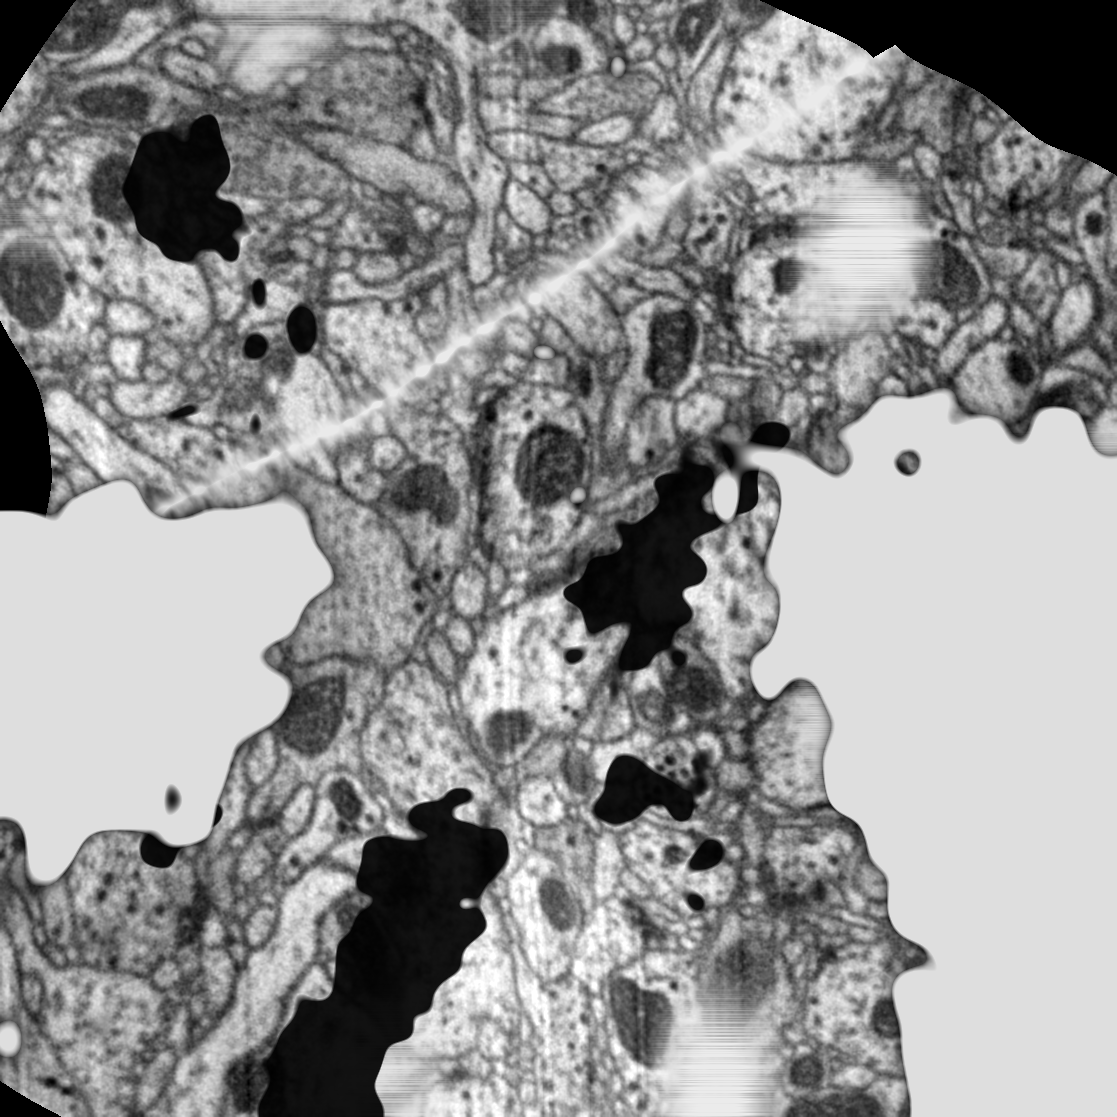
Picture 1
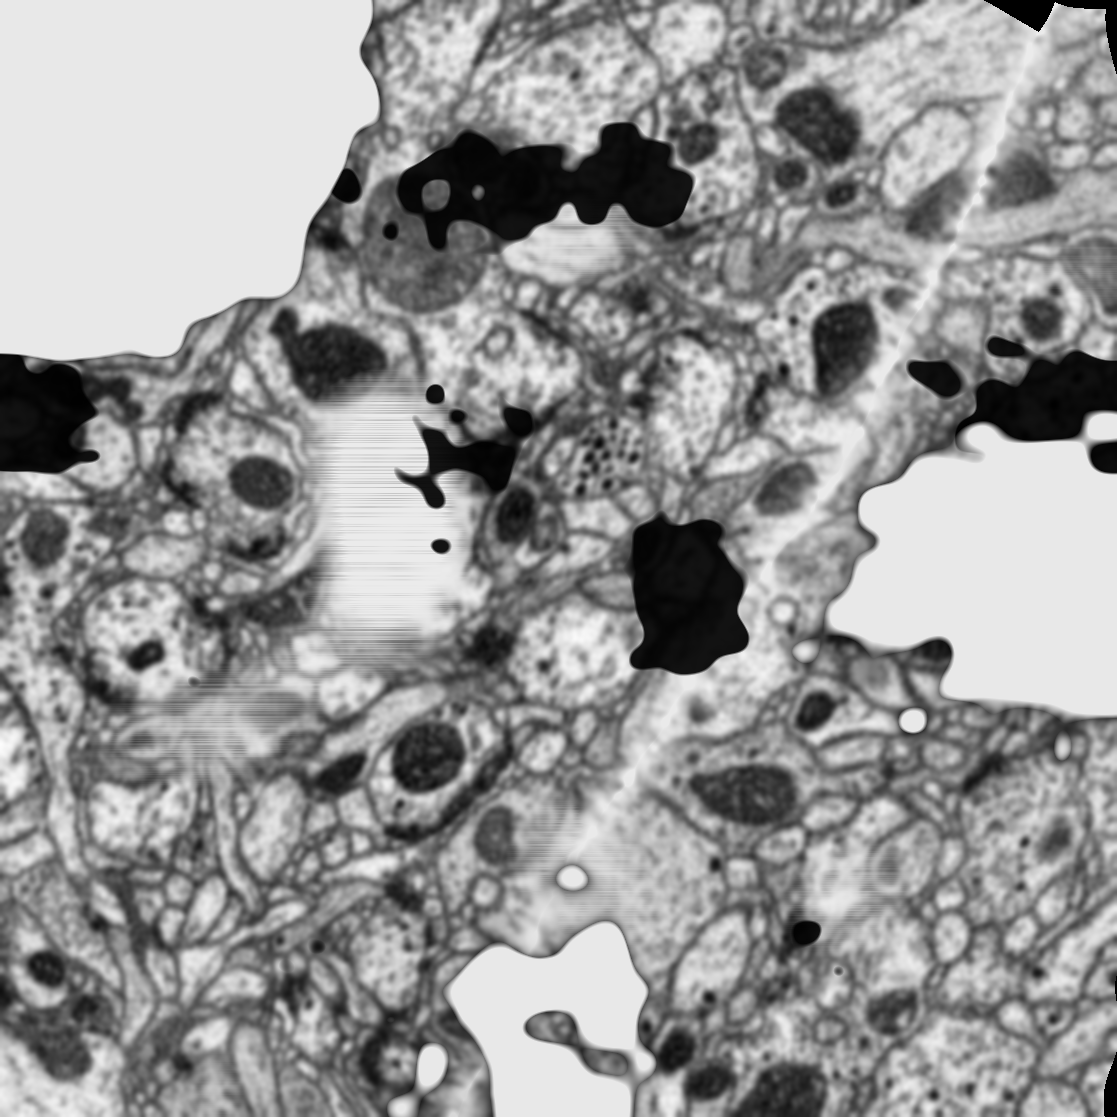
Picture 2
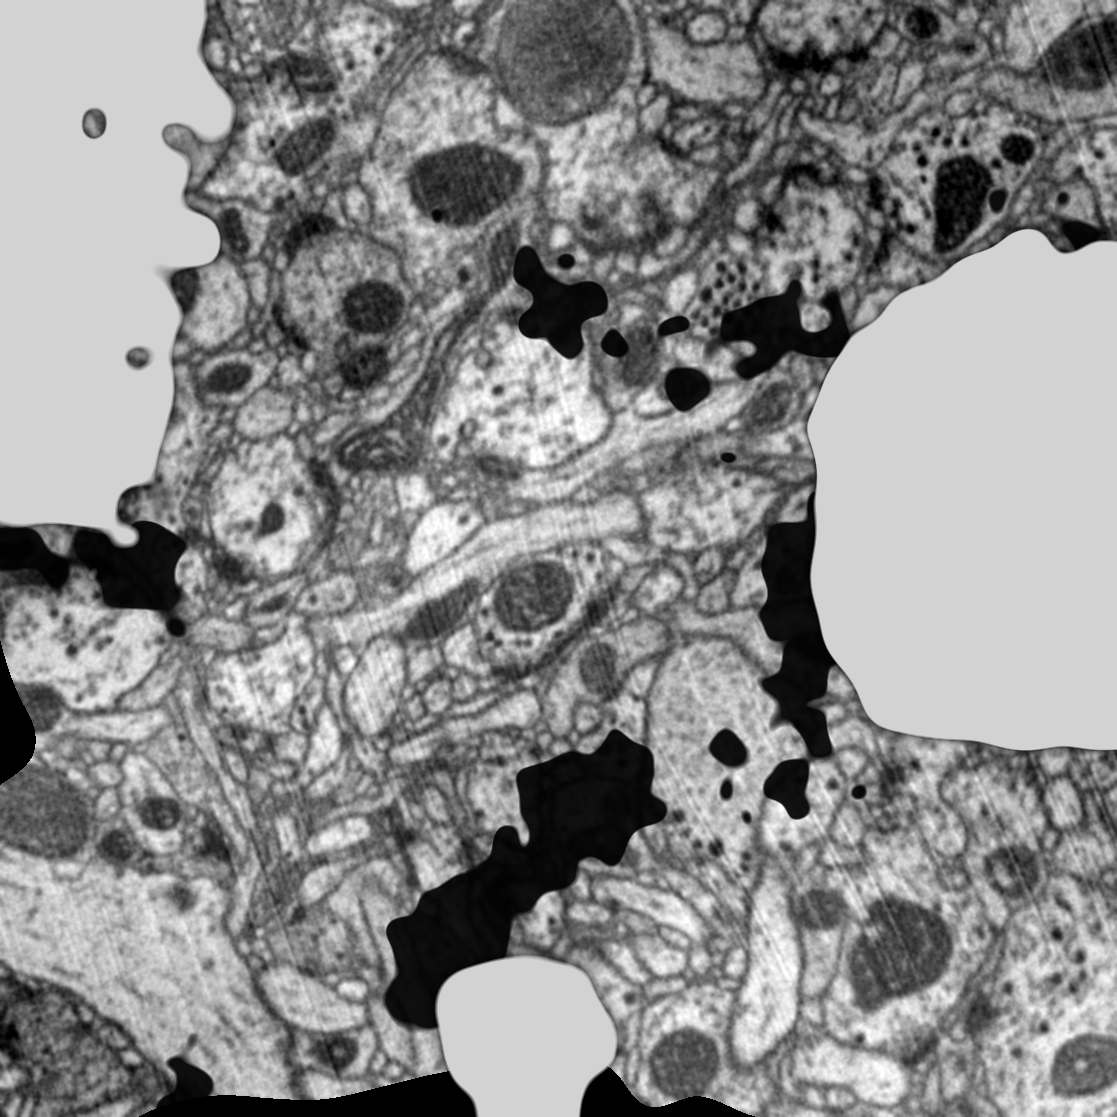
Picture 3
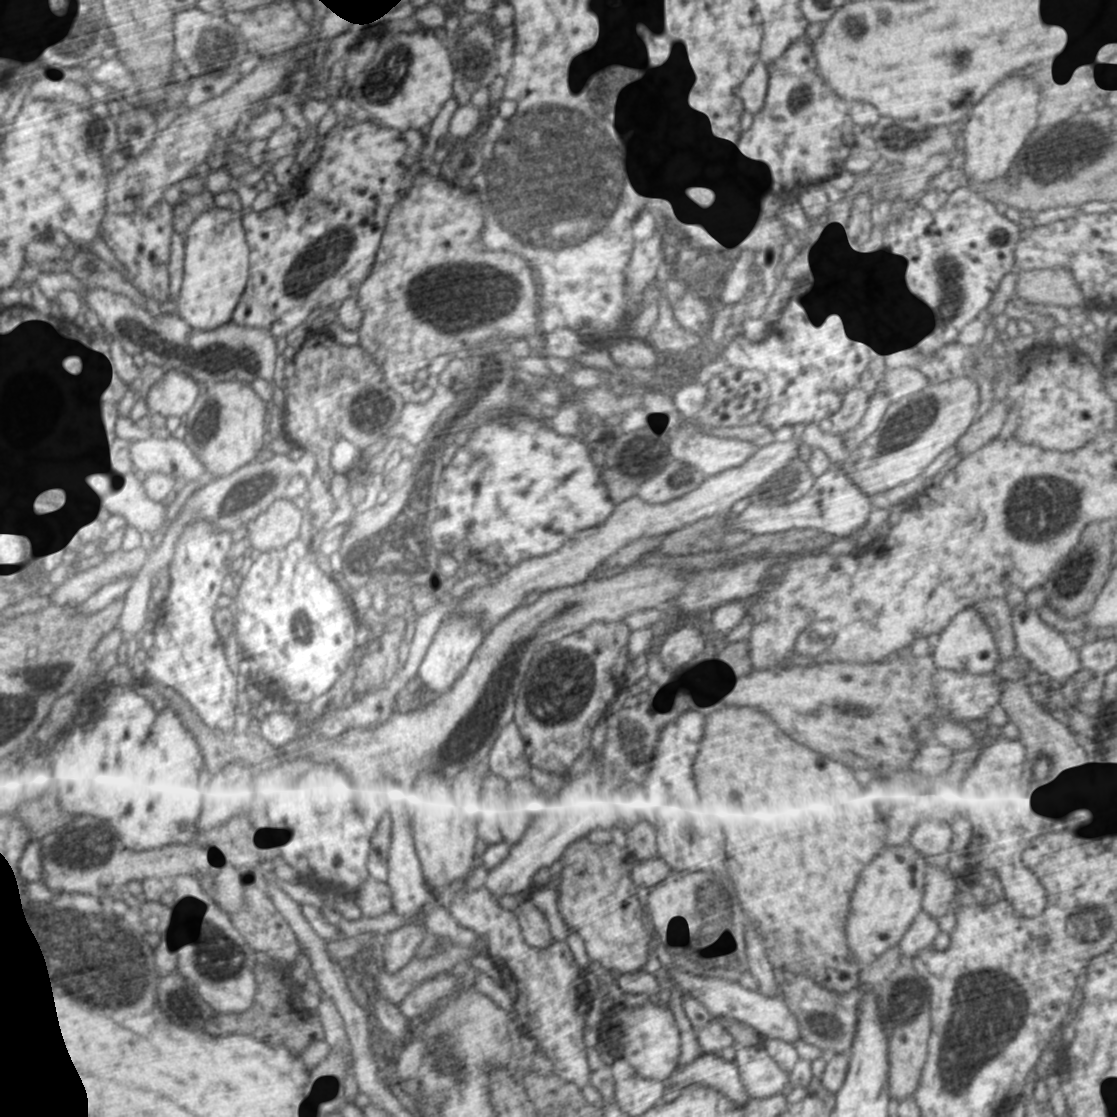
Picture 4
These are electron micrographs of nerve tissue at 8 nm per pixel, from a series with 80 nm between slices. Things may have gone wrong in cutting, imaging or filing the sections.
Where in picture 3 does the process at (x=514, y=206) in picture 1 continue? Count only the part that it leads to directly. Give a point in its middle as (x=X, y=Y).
(x=326, y=743)

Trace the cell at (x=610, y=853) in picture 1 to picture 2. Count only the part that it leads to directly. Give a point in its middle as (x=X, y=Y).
(x=756, y=452)

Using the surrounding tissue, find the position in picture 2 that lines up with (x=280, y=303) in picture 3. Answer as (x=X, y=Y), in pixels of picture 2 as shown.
(x=169, y=465)

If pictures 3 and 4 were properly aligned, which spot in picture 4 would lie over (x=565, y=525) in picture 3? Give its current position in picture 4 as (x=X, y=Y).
(x=574, y=607)

